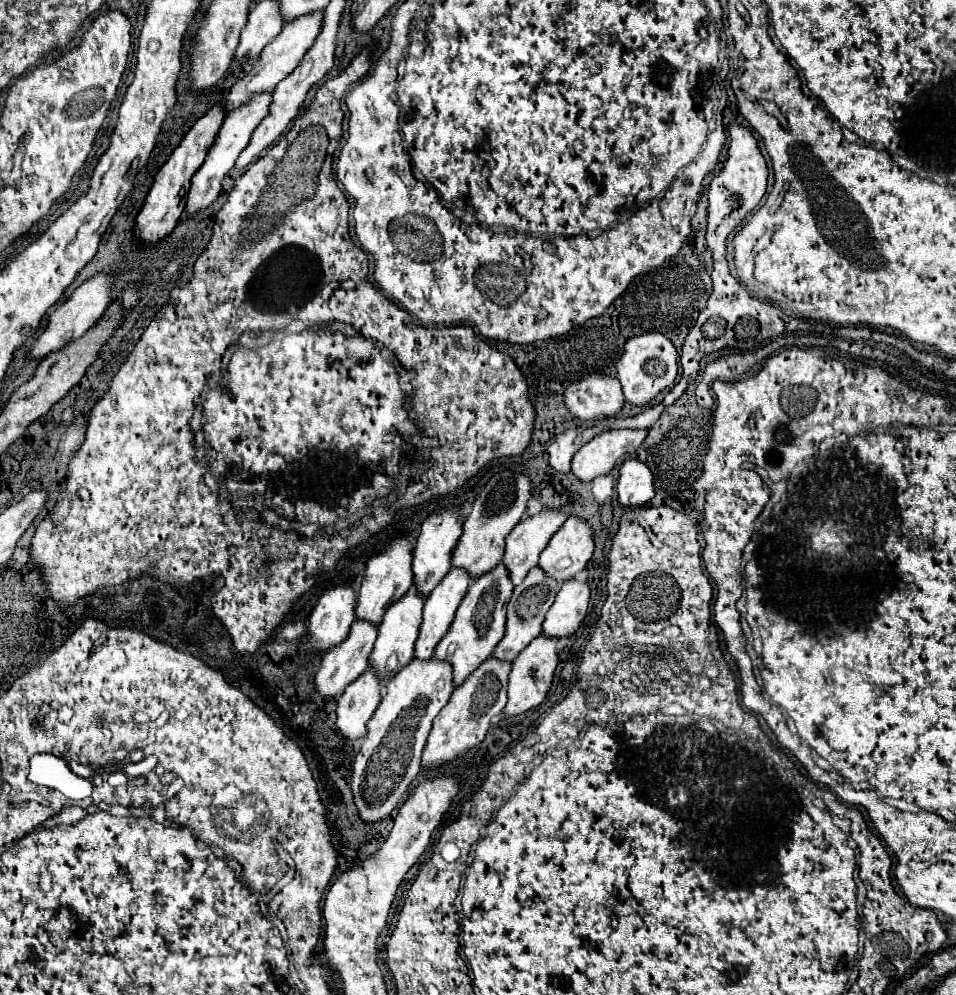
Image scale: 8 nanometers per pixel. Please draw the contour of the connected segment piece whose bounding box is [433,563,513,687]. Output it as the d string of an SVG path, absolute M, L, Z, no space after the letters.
M499 563L497 569L489 571L489 575L481 575L477 583L469 585L469 591L465 599L461 601L449 631L439 641L433 653L435 659L441 659L451 665L453 687L459 687L485 659L489 659L493 653L493 647L497 647L497 643L501 641L501 635L505 635L505 603L509 601L511 591L513 591L513 585L509 583L509 573L505 571L503 563Z

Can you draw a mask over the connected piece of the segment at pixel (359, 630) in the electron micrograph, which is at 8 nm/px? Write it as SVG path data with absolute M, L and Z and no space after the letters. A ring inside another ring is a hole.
M357 619L357 621L351 625L349 637L347 637L341 645L333 647L331 651L327 651L327 653L323 655L321 669L317 671L315 681L313 681L317 693L319 693L321 697L325 697L325 699L337 699L337 697L347 689L349 683L353 683L361 673L365 673L367 667L369 667L369 651L373 649L375 639L377 639L377 629L375 629L371 623L365 623L365 621L359 621L359 619Z

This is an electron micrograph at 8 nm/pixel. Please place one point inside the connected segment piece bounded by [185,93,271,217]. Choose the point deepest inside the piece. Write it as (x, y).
(236, 129)

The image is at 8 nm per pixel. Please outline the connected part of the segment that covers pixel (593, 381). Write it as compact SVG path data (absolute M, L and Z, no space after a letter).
M589 375L565 391L565 405L581 421L615 417L623 409L625 397L621 385L609 375Z

